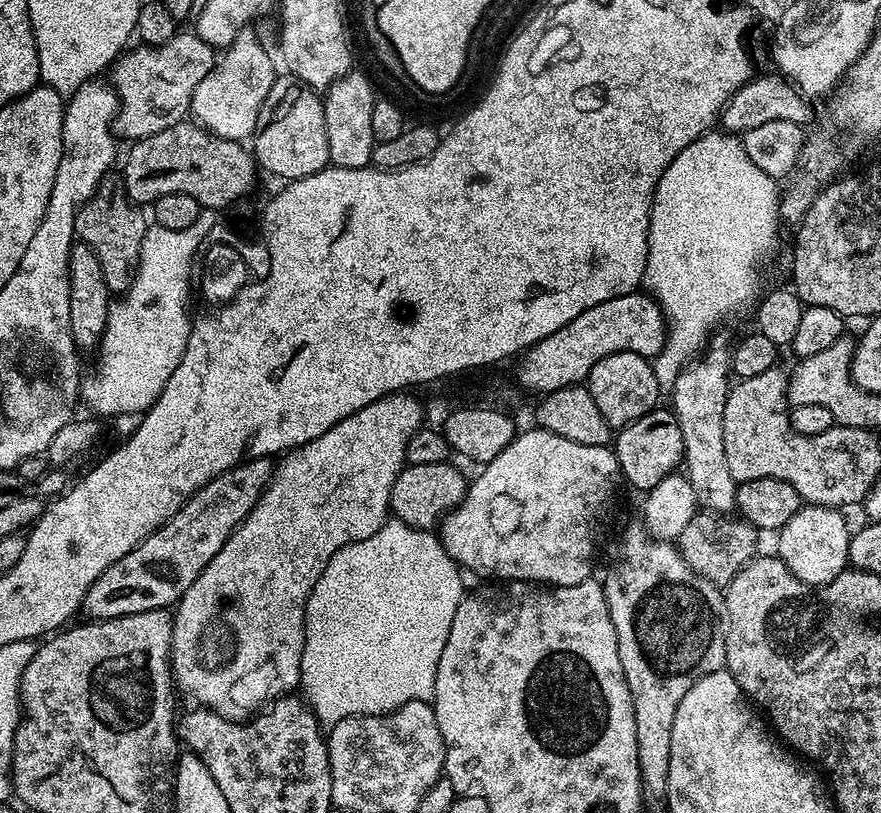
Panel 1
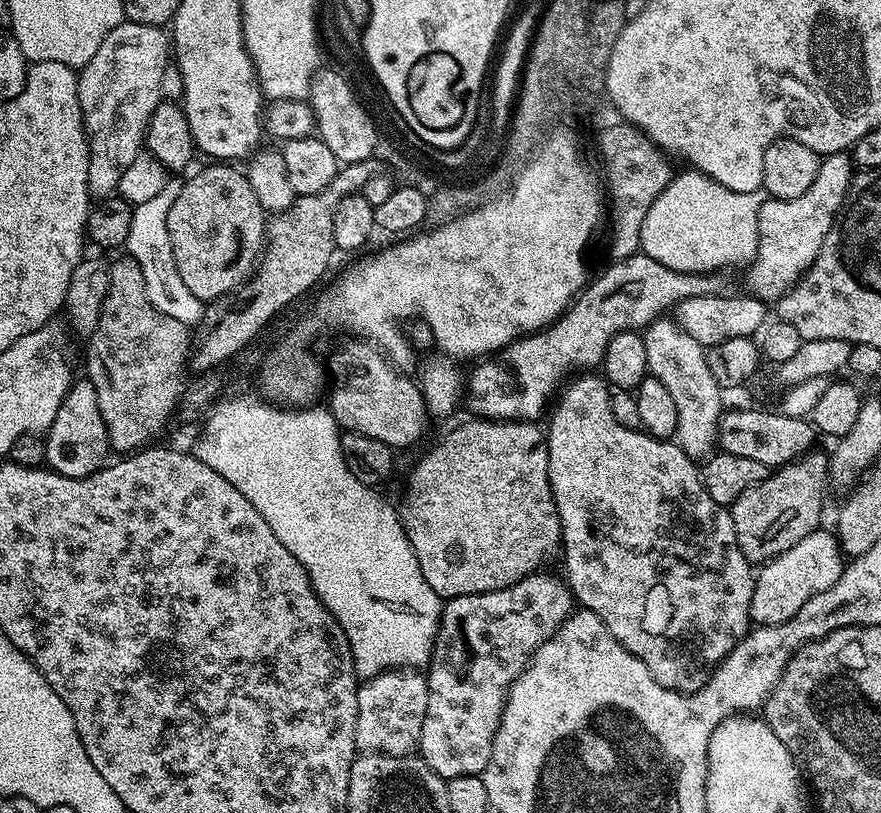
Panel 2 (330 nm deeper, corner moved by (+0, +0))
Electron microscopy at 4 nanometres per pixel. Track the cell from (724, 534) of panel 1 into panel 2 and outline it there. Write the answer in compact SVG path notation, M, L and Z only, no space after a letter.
M814 450L773 471L758 486L750 486L730 506L734 534L742 554L753 566L763 566L821 527L824 483L830 480L830 456Z

